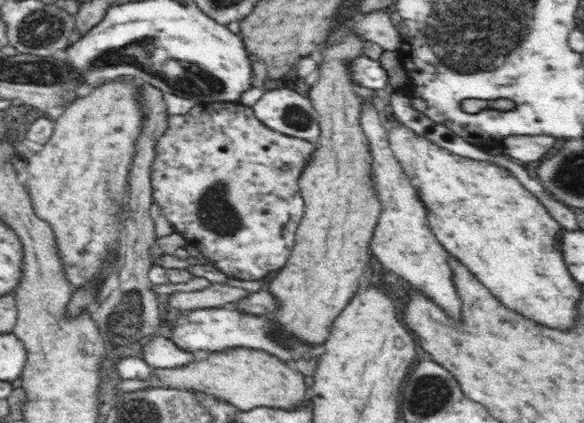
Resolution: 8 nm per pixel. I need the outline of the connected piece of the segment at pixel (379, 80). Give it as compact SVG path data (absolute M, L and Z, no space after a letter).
M363 53L349 63L349 74L355 85L367 91L380 90L389 83L387 71L379 60L372 60Z

